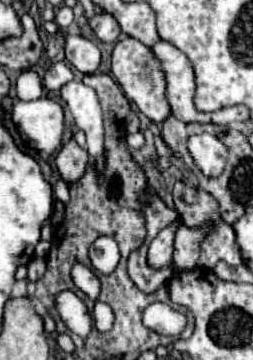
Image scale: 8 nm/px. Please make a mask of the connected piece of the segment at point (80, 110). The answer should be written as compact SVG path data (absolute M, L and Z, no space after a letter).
M71 81L61 87L61 99L67 103L75 119L75 125L81 131L85 131L87 145L89 145L89 157L95 159L95 165L101 171L105 165L103 119L101 119L101 105L99 105L95 89L91 89L83 81Z

